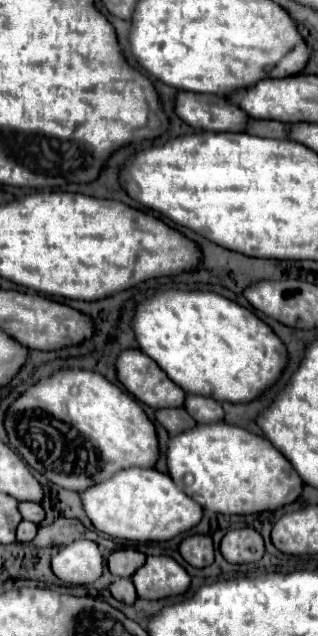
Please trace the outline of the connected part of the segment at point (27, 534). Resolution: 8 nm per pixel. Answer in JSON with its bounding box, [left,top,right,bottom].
[16,520,38,544]

